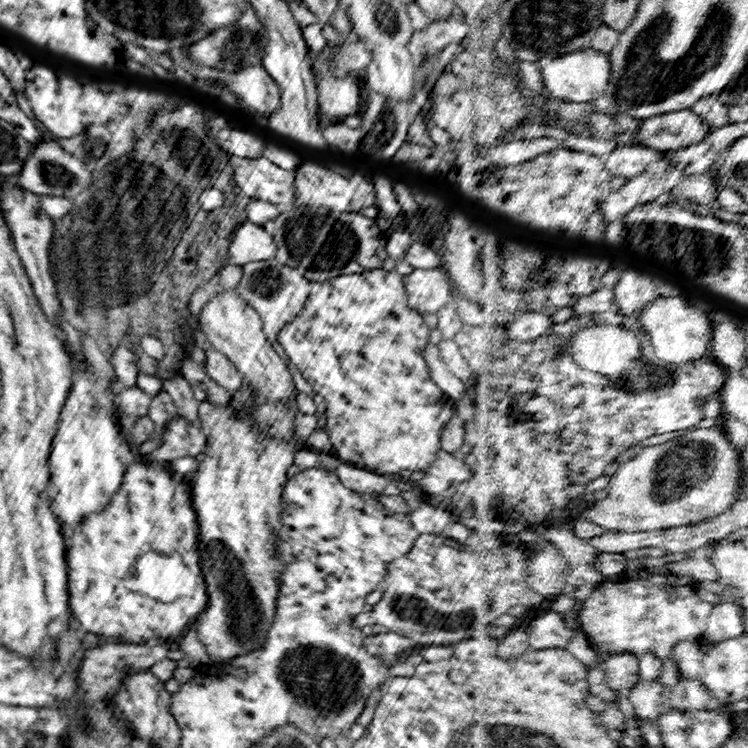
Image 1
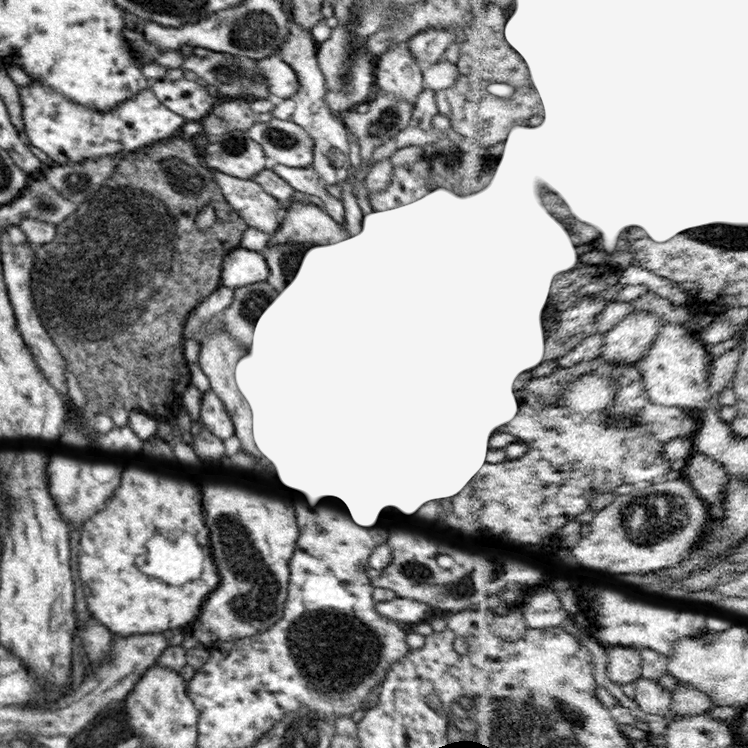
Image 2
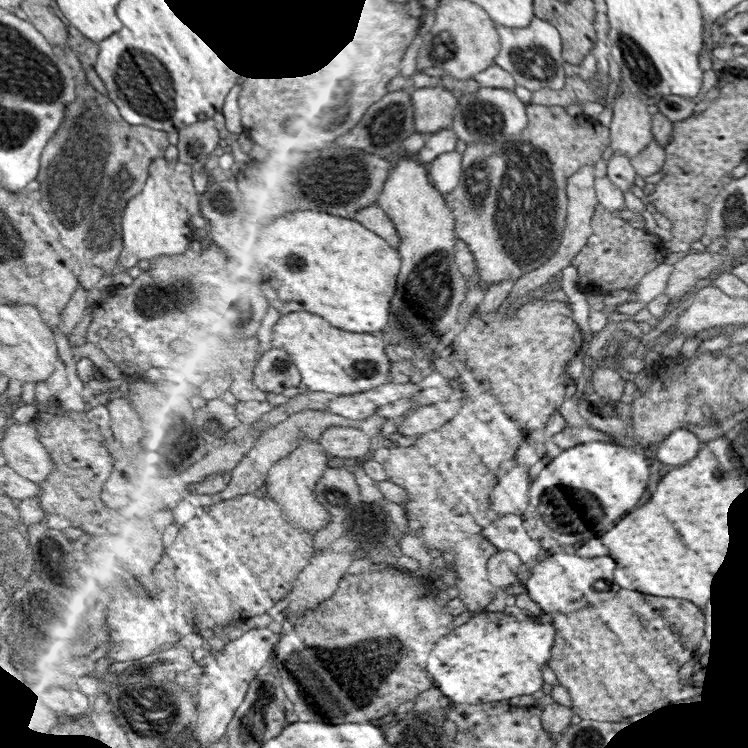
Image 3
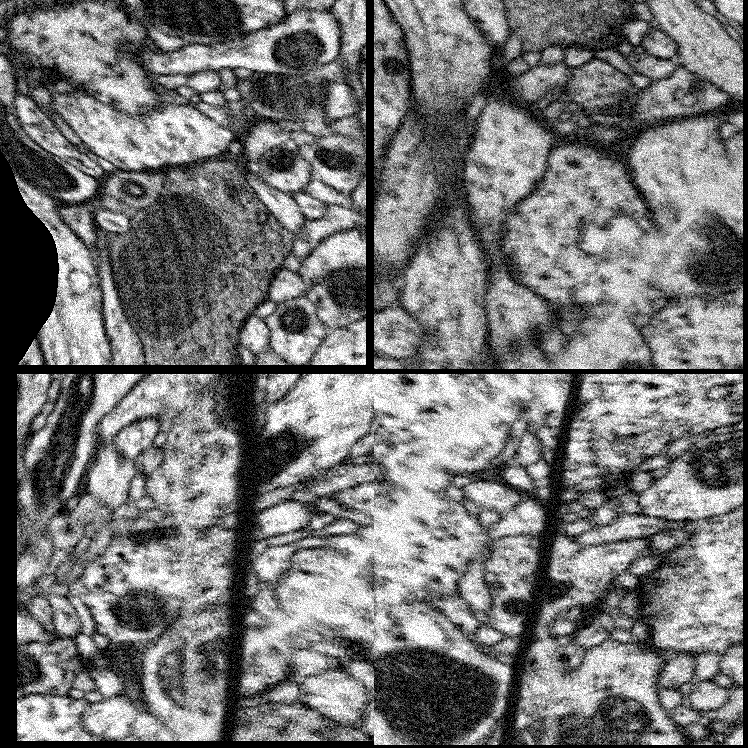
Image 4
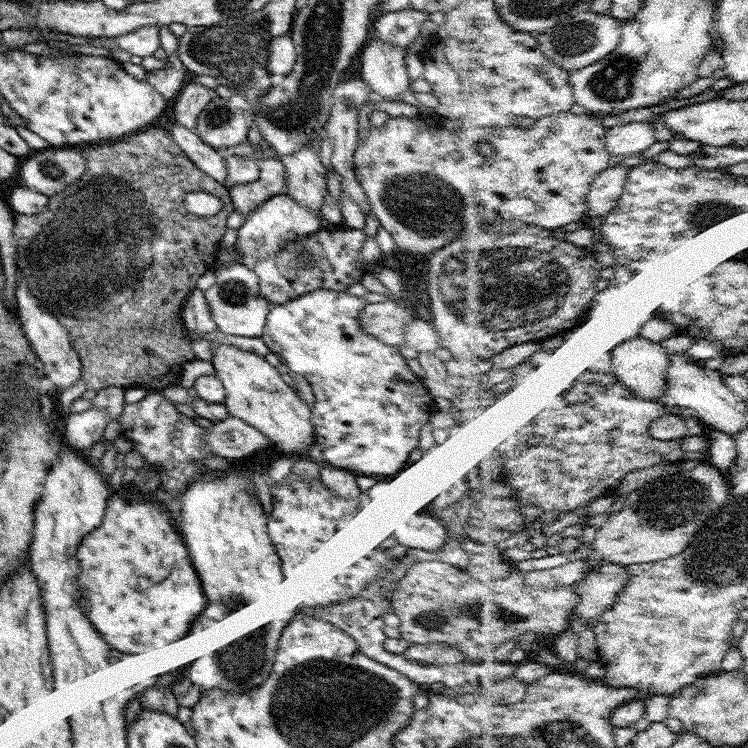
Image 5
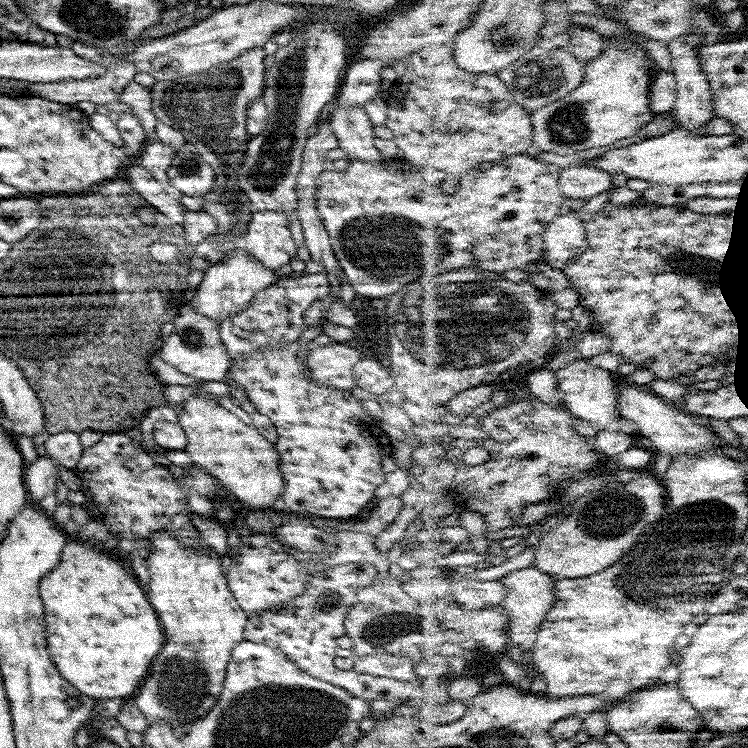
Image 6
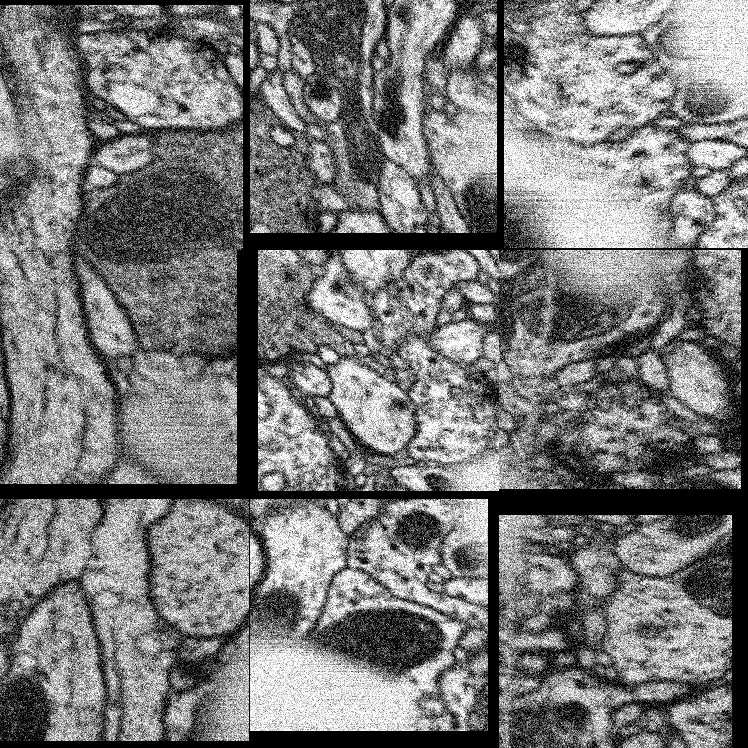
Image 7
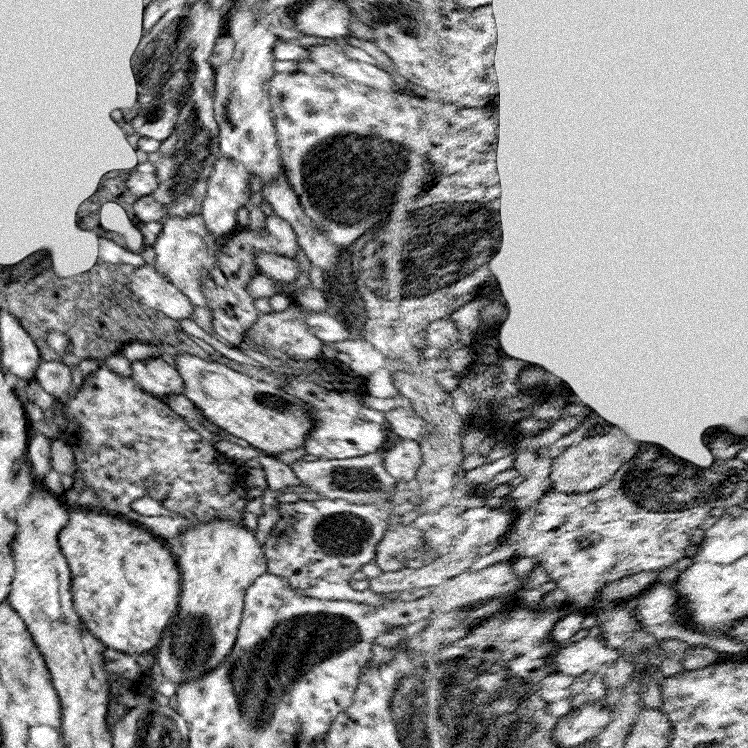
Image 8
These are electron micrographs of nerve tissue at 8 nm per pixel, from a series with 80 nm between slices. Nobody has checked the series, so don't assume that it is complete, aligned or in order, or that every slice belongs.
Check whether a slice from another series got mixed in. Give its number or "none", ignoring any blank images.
3

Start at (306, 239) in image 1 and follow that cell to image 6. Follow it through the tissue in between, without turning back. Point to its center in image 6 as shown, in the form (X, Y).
(278, 314)

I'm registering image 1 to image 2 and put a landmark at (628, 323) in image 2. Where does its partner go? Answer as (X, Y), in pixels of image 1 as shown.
(630, 287)

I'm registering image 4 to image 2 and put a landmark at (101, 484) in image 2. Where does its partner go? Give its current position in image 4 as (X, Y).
(523, 169)

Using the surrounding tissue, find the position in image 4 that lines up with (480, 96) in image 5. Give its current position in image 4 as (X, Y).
(196, 504)

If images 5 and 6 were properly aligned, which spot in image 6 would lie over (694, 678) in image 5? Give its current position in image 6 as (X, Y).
(632, 687)

